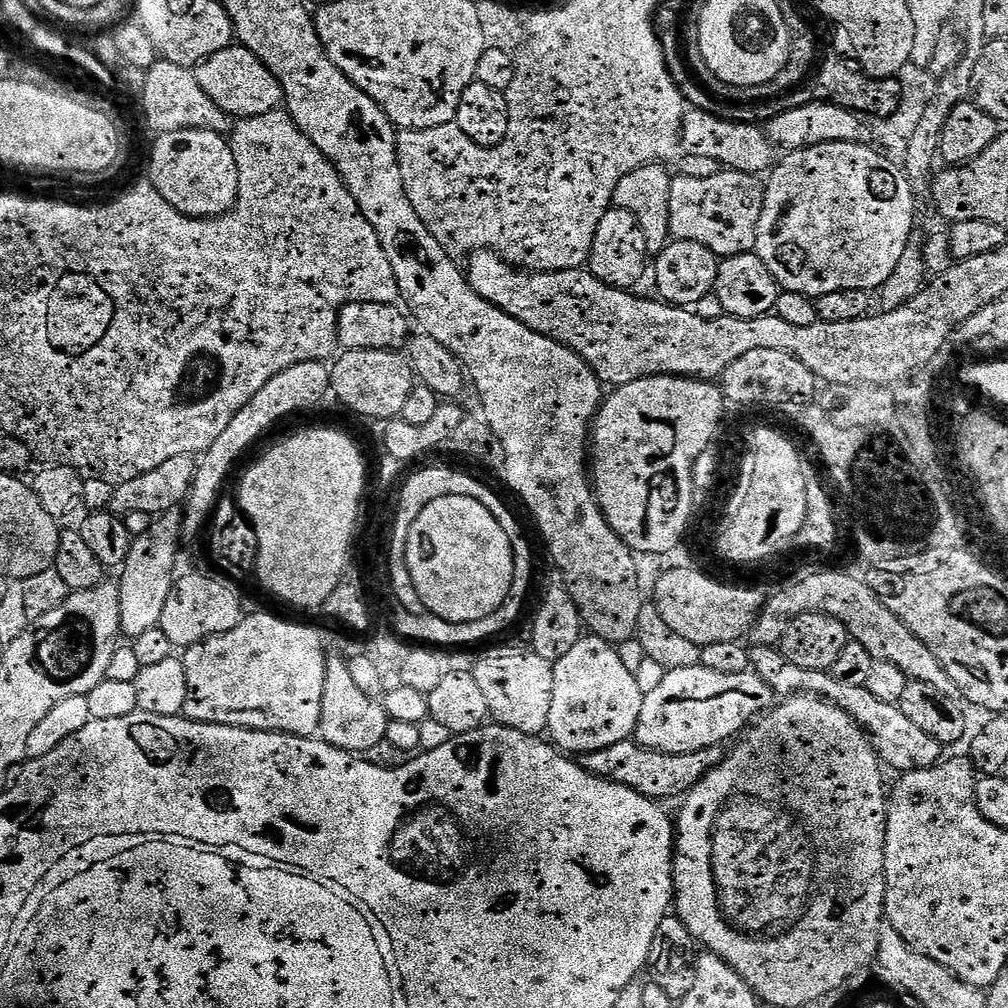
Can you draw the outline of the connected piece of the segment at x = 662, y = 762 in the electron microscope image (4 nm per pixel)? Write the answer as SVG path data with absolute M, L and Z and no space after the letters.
M628 739L606 750L583 754L578 763L588 772L592 772L604 779L613 780L618 784L626 785L638 793L655 800L667 800L672 796L683 797L701 783L718 758L715 749L706 748L699 753L684 755L669 755L647 746L639 746L635 739Z

